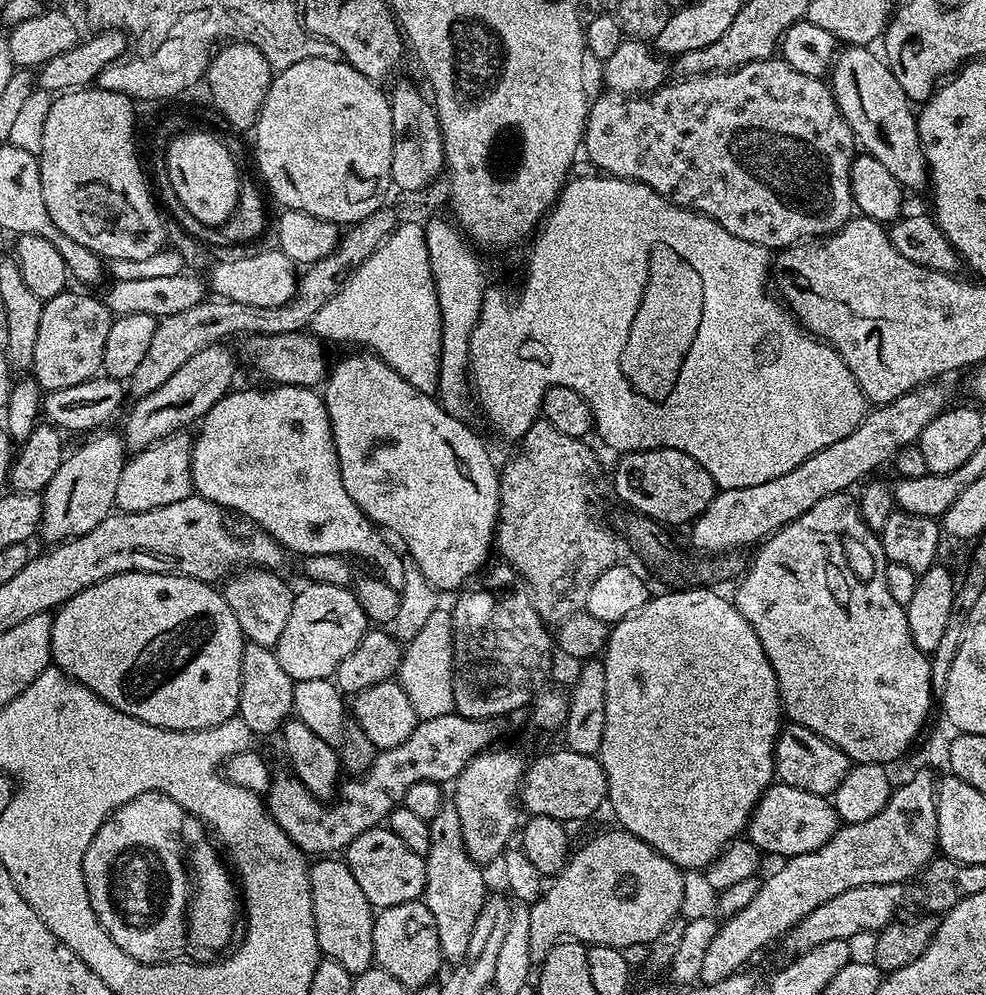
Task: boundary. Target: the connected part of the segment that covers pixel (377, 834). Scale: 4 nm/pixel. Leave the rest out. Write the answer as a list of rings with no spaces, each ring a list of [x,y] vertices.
[[[387,826],[371,828],[366,830],[366,834],[358,834],[358,838],[354,838],[354,842],[350,842],[346,849],[346,863],[373,909],[398,906],[402,902],[423,897],[427,870],[425,857],[409,850],[402,843],[402,838],[396,837]]]

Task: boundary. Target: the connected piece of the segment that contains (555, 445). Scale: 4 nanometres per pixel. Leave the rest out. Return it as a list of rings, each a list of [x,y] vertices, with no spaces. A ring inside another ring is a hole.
[[[537,418],[530,430],[519,437],[516,453],[505,462],[500,474],[500,518],[496,521],[495,547],[501,552],[503,563],[516,571],[523,587],[528,589],[534,610],[549,626],[559,626],[563,620],[581,611],[588,603],[590,586],[610,566],[621,563],[622,540],[604,525],[592,503],[596,500],[595,480],[600,476],[596,452],[587,439],[570,438],[562,430],[554,430],[550,422]]]

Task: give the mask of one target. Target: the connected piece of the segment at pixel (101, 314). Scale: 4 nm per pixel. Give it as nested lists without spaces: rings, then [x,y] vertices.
[[[87,291],[59,292],[54,298],[44,301],[42,323],[38,325],[38,338],[34,341],[34,362],[30,369],[41,389],[45,393],[62,390],[66,386],[78,386],[82,382],[92,379],[103,369],[102,350],[106,350],[106,334],[110,334],[110,326],[114,319],[112,311],[104,305],[99,295],[87,296]]]

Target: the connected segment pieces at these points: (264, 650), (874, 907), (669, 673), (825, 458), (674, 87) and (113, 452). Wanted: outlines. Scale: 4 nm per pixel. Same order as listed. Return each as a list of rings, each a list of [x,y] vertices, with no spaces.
[[[245,643],[240,667],[240,693],[238,715],[257,737],[279,733],[284,723],[293,715],[294,682],[278,663],[275,651],[266,646]]]
[[[904,884],[854,886],[854,890],[846,890],[835,898],[830,898],[830,902],[822,902],[818,910],[810,910],[802,922],[798,922],[784,935],[782,945],[784,944],[785,954],[788,958],[795,958],[814,950],[814,946],[822,946],[822,942],[851,941],[852,936],[860,936],[863,932],[879,932],[897,919],[896,911],[904,904],[904,890]]]
[[[684,588],[681,592],[664,592],[661,596],[653,595],[637,612],[632,613],[631,616],[627,616],[625,620],[620,620],[617,624],[611,625],[608,633],[608,646],[602,653],[602,663],[606,670],[606,730],[602,730],[602,746],[598,753],[598,759],[602,770],[606,774],[606,782],[608,783],[607,803],[610,805],[610,808],[612,804],[612,812],[616,815],[617,822],[620,823],[617,825],[623,831],[642,838],[642,842],[646,842],[654,850],[658,850],[666,858],[670,858],[670,862],[677,864],[681,870],[689,870],[688,868],[707,869],[708,865],[712,863],[712,860],[720,856],[720,853],[747,829],[748,820],[752,816],[753,810],[756,809],[756,803],[762,798],[762,794],[773,783],[774,777],[776,776],[776,740],[780,736],[782,727],[780,687],[776,681],[774,670],[762,650],[762,642],[758,642],[758,634],[754,634],[750,622],[746,622],[746,618],[742,618],[742,614],[729,597],[727,600],[726,597],[719,596],[718,593],[711,592],[708,588]]]
[[[940,382],[921,384],[913,392],[902,394],[894,402],[873,407],[865,415],[864,421],[850,434],[846,434],[846,438],[838,438],[838,442],[826,446],[826,450],[818,450],[818,454],[810,454],[810,458],[806,458],[802,466],[790,470],[790,474],[781,474],[779,478],[762,482],[759,486],[742,486],[738,490],[725,488],[717,491],[716,497],[710,502],[707,510],[690,525],[693,546],[700,552],[712,552],[708,554],[732,554],[735,553],[735,548],[740,548],[743,544],[759,545],[782,526],[802,518],[802,514],[806,514],[810,506],[822,502],[822,498],[830,498],[830,494],[848,492],[851,484],[859,485],[861,481],[868,478],[863,476],[870,475],[875,468],[882,467],[887,460],[888,463],[895,461],[898,450],[917,443],[922,430],[926,430],[926,426],[930,426],[932,419],[945,410],[949,403],[948,392],[942,385],[943,383]]]
[[[769,58],[759,60],[758,62],[750,62],[746,66],[736,68],[732,72],[710,72],[698,76],[690,76],[687,78],[677,79],[677,84],[673,82],[665,83],[663,88],[656,89],[651,94],[643,96],[633,96],[631,98],[619,95],[615,92],[605,91],[604,96],[600,96],[591,101],[588,110],[588,120],[584,123],[584,139],[582,141],[583,155],[588,155],[594,163],[597,164],[601,173],[617,176],[619,180],[637,180],[639,184],[645,184],[654,189],[662,198],[669,200],[671,204],[677,204],[680,208],[691,208],[694,212],[701,212],[704,216],[710,217],[714,222],[718,222],[718,226],[722,226],[722,230],[730,230],[730,234],[734,234],[738,238],[742,238],[751,244],[757,244],[769,250],[783,250],[792,247],[794,244],[799,244],[806,240],[814,240],[830,235],[831,232],[836,232],[847,220],[851,220],[854,215],[854,205],[852,202],[852,187],[850,186],[850,170],[852,169],[852,161],[858,155],[858,145],[856,137],[853,136],[850,126],[846,122],[846,118],[842,118],[840,107],[836,105],[836,100],[832,96],[831,87],[821,78],[810,78],[806,74],[798,74],[798,70],[794,70],[794,66],[790,66],[782,58]]]
[[[101,431],[88,438],[93,440],[86,441],[77,452],[69,451],[58,466],[58,474],[54,474],[54,478],[50,478],[44,487],[38,536],[45,540],[45,545],[62,544],[65,540],[78,538],[94,530],[94,526],[98,526],[98,522],[107,516],[113,515],[118,478],[122,478],[126,459],[126,445],[119,431],[108,431]]]

